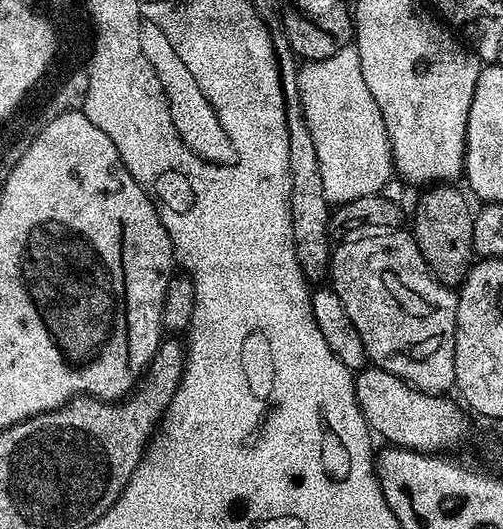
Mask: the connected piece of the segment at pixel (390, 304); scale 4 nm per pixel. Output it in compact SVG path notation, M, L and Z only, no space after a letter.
M394 229L383 237L338 242L331 251L331 286L339 301L343 301L347 317L351 317L355 329L359 329L372 366L383 368L428 395L443 395L454 390L458 292L433 276L416 239L408 230Z

